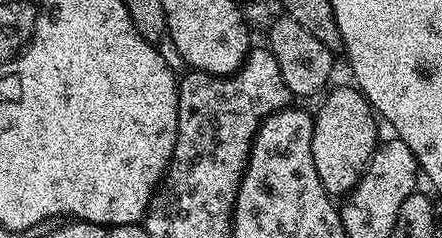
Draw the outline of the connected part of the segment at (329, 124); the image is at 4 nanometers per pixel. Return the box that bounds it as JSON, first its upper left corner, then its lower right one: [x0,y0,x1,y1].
[313,85,381,199]

